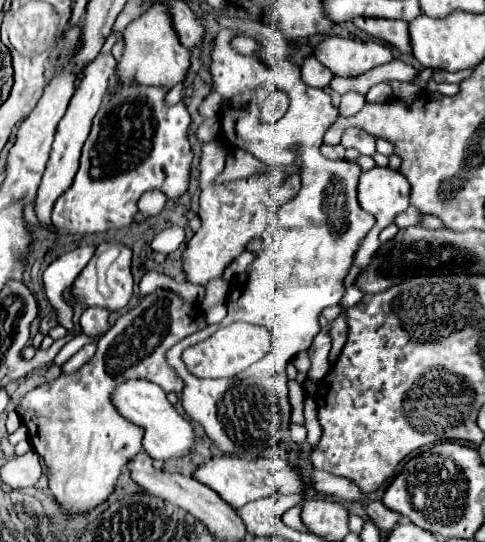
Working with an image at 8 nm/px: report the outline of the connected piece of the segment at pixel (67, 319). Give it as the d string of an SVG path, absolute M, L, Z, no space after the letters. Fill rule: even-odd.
M87 244L87 246L79 246L77 250L65 252L63 256L59 256L57 260L53 260L47 270L43 272L43 282L45 282L45 292L49 302L55 308L58 323L64 326L68 332L73 331L73 308L61 298L61 292L65 288L69 288L77 276L81 274L81 270L87 266L87 262L93 258L95 246Z

